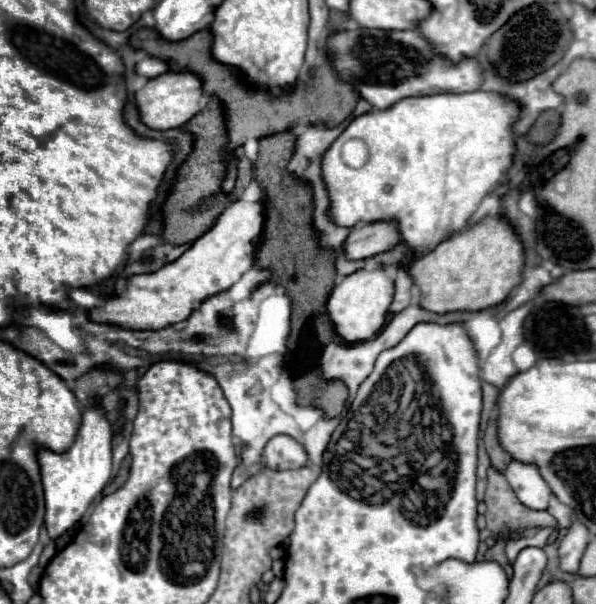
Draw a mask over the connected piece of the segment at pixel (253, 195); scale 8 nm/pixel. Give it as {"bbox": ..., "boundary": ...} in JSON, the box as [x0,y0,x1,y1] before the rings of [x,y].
{"bbox":[242,177,263,201],"boundary":[[[253,177],[251,184],[244,191],[242,198],[245,198],[248,201],[261,201],[262,196],[263,194],[261,193],[256,177]]]}

